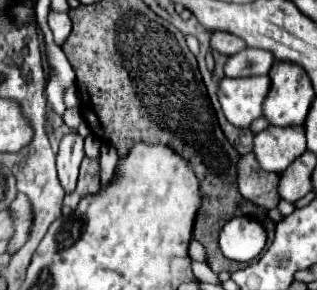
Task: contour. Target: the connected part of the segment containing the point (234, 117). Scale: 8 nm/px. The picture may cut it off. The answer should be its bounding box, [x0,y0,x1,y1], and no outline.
[218,77,270,127]

